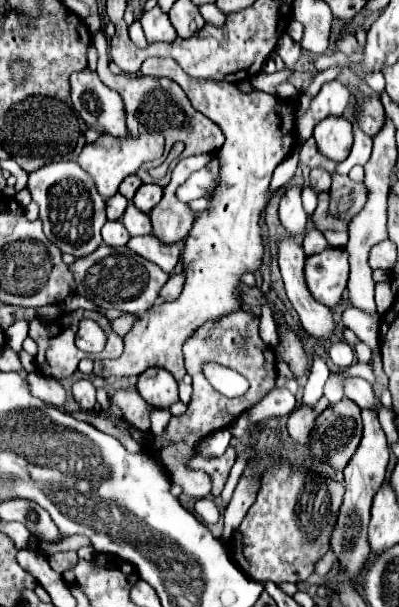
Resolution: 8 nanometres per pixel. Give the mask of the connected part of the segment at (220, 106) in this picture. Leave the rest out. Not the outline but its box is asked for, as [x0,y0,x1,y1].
[93,57,297,381]

